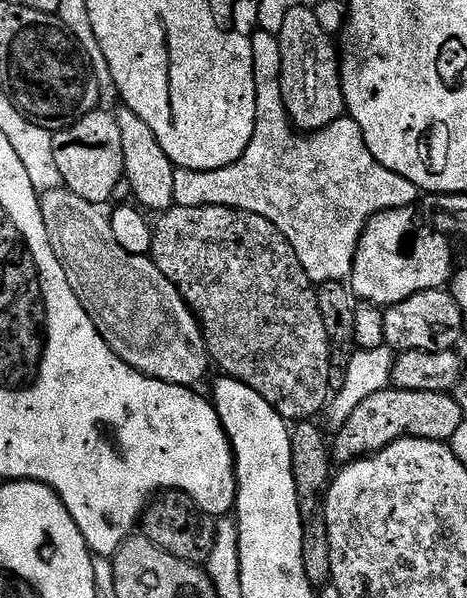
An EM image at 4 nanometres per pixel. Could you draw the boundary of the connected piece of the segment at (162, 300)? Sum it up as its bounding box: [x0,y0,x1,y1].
[40,188,211,386]

